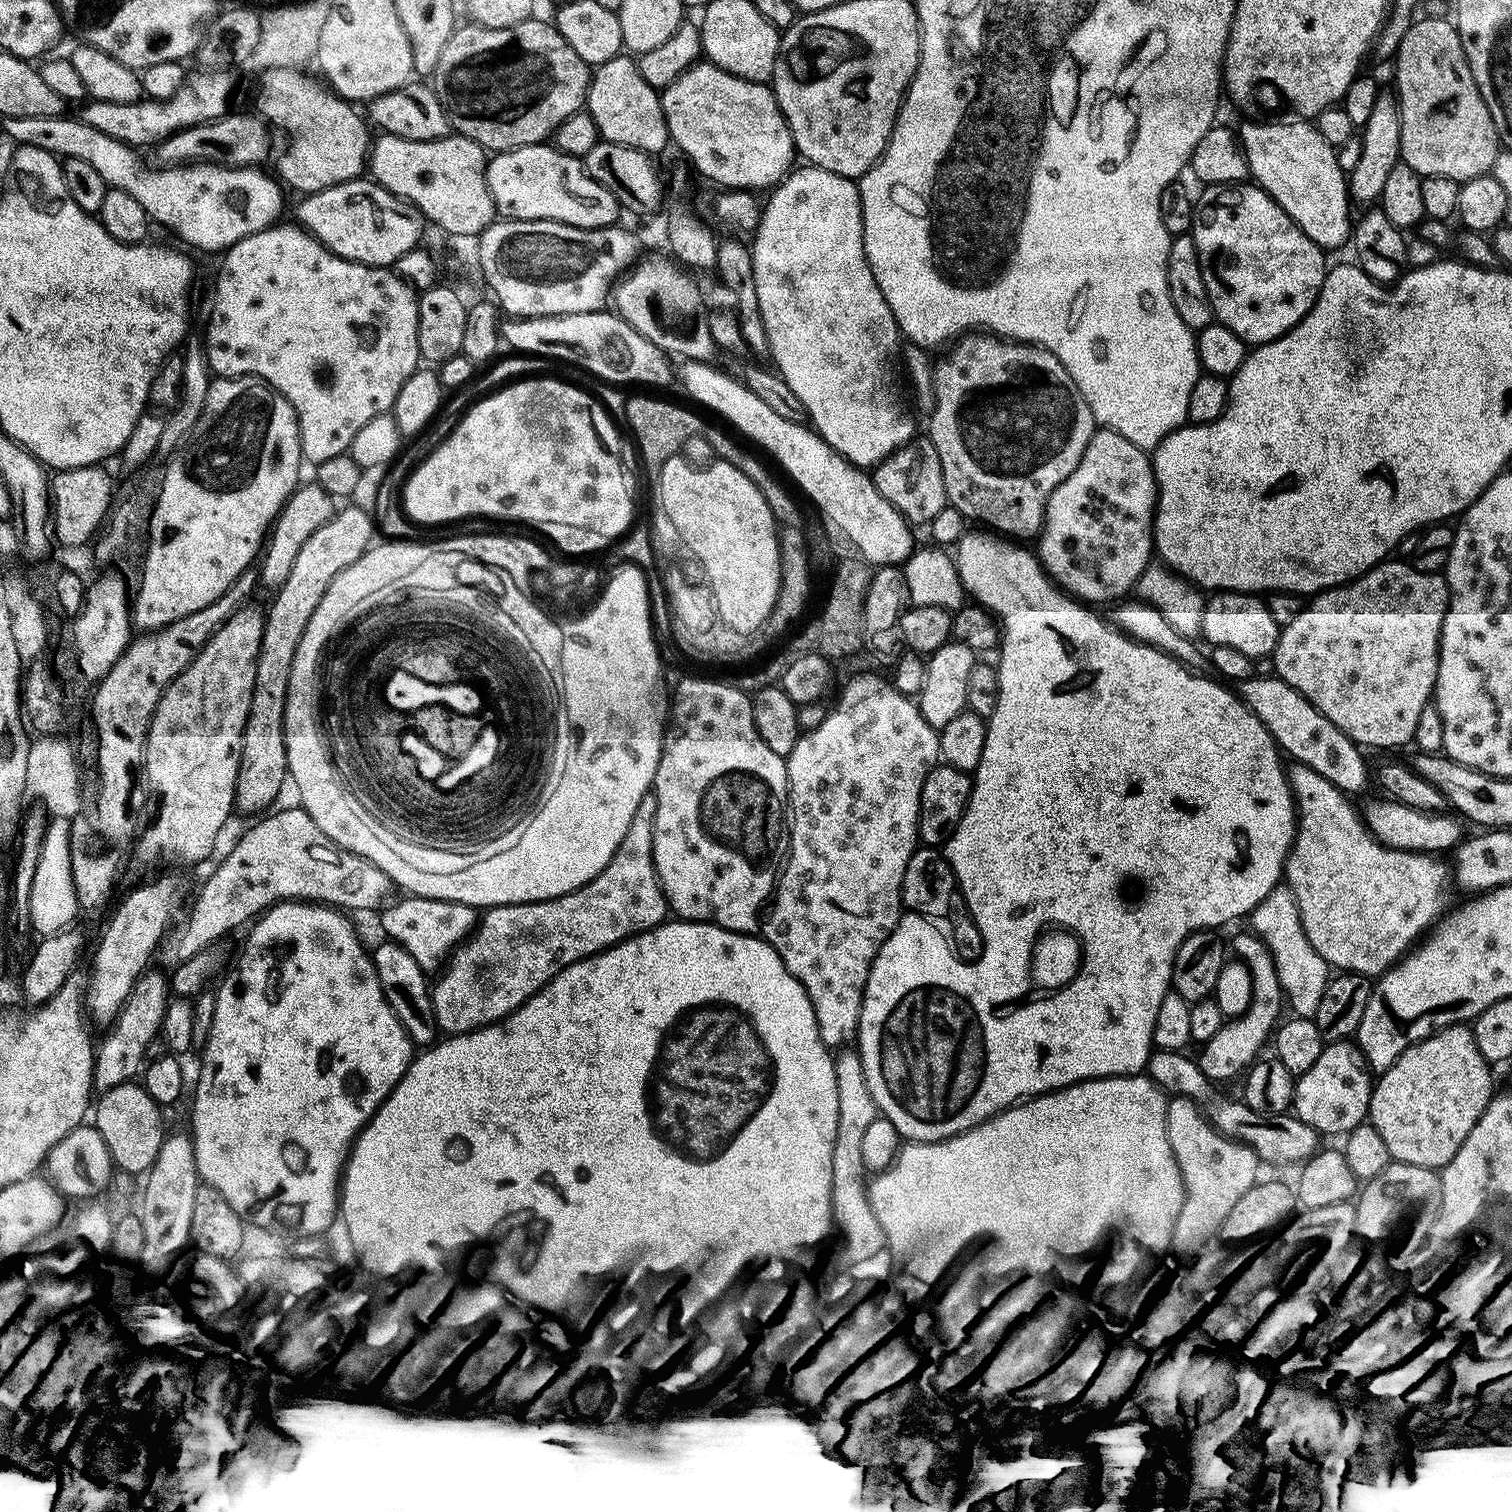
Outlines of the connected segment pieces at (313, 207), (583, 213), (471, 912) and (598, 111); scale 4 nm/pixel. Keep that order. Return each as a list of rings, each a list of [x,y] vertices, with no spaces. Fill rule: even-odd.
[[[371,178],[334,186],[301,199],[299,223],[335,256],[371,268],[391,269],[410,250],[421,247],[426,229],[424,215],[408,200],[396,196]]]
[[[547,143],[501,152],[488,161],[488,189],[496,203],[496,211],[505,220],[522,222],[558,222],[582,230],[615,228],[621,223],[620,200],[606,186],[594,180],[585,168],[585,161],[578,156],[567,156]]]
[[[409,895],[408,900],[401,904],[385,907],[379,913],[378,919],[384,927],[389,941],[401,944],[410,958],[422,966],[426,974],[433,974],[448,960],[448,955],[455,953],[465,940],[476,931],[478,927],[477,909],[465,904],[454,902],[438,902],[418,895]]]
[[[620,55],[595,69],[592,84],[588,87],[586,111],[598,122],[601,141],[630,147],[639,152],[657,154],[670,148],[668,123],[664,117],[661,93],[642,78],[637,61]]]

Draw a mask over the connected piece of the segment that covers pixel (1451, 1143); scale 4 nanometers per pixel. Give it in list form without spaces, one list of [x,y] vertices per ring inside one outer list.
[[[1468,1026],[1446,1028],[1444,1031],[1436,1033],[1436,1035],[1428,1040],[1424,1040],[1422,1043],[1416,1044],[1412,1048],[1407,1048],[1402,1054],[1402,1058],[1398,1058],[1398,1062],[1395,1066],[1393,1066],[1389,1072],[1383,1073],[1383,1075],[1379,1077],[1378,1083],[1375,1085],[1372,1094],[1370,1123],[1376,1127],[1378,1134],[1382,1134],[1382,1139],[1386,1142],[1386,1147],[1390,1150],[1393,1161],[1398,1164],[1422,1166],[1423,1168],[1431,1168],[1433,1170],[1443,1170],[1450,1162],[1454,1162],[1458,1150],[1462,1150],[1466,1138],[1470,1138],[1474,1126],[1478,1126],[1482,1114],[1486,1114],[1486,1110],[1493,1102],[1494,1091],[1492,1092],[1492,1072],[1493,1069],[1482,1058],[1482,1054],[1478,1050],[1475,1031]]]

